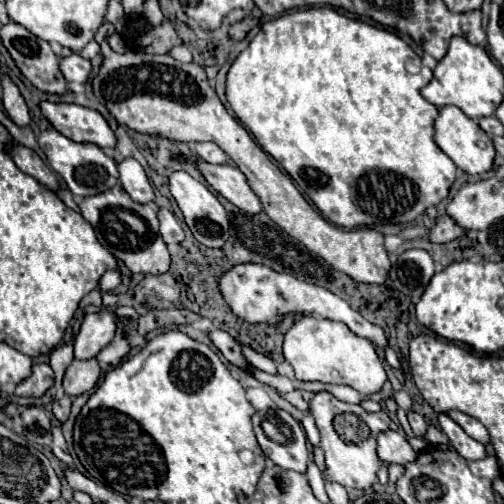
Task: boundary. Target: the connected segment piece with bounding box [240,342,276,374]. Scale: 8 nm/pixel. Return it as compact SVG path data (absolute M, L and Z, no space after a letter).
M240 342L240 350L242 350L244 358L246 358L254 368L258 368L258 370L262 370L262 372L268 372L268 374L274 374L274 372L276 372L276 364L274 364L268 356L256 352L254 348L250 348L250 346L244 344L244 342Z

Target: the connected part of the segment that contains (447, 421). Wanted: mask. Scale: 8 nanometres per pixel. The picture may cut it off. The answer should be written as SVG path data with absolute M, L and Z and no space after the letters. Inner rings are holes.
M440 414L438 422L440 422L442 432L450 438L450 444L454 446L454 450L460 456L464 456L466 460L482 460L486 456L484 444L480 444L478 440L470 438L448 414Z

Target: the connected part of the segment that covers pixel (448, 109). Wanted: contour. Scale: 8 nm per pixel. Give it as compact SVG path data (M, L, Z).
M442 106L438 110L434 140L440 146L440 150L444 154L448 154L452 158L452 162L458 168L462 168L466 174L482 174L482 172L490 170L490 166L494 162L494 146L492 146L490 136L478 126L478 122L474 122L472 118L468 118L456 106Z

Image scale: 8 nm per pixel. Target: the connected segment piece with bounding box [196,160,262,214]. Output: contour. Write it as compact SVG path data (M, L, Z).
M198 160L196 168L218 194L222 194L242 212L258 214L262 210L258 196L252 192L252 188L246 182L246 176L236 166L232 164L218 166L218 164L208 164L204 160Z

